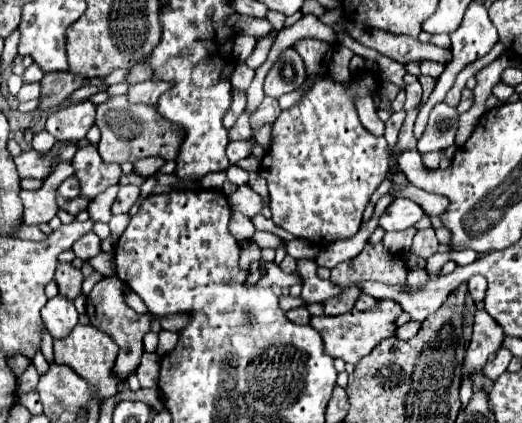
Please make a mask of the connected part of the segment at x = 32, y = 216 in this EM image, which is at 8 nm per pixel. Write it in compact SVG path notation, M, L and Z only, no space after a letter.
M70 163L58 165L56 171L48 179L44 179L40 189L20 193L20 199L24 203L24 223L26 225L48 223L58 213L56 189L70 175L72 175L72 165Z

